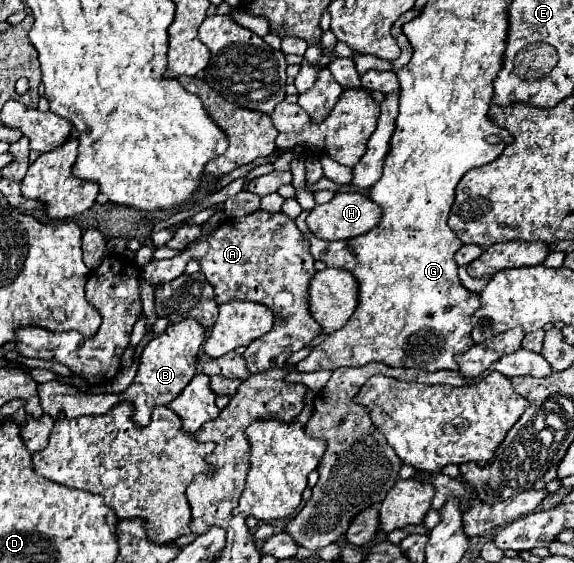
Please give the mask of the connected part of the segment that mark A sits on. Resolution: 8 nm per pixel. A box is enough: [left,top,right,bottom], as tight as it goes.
[141,209,321,375]

